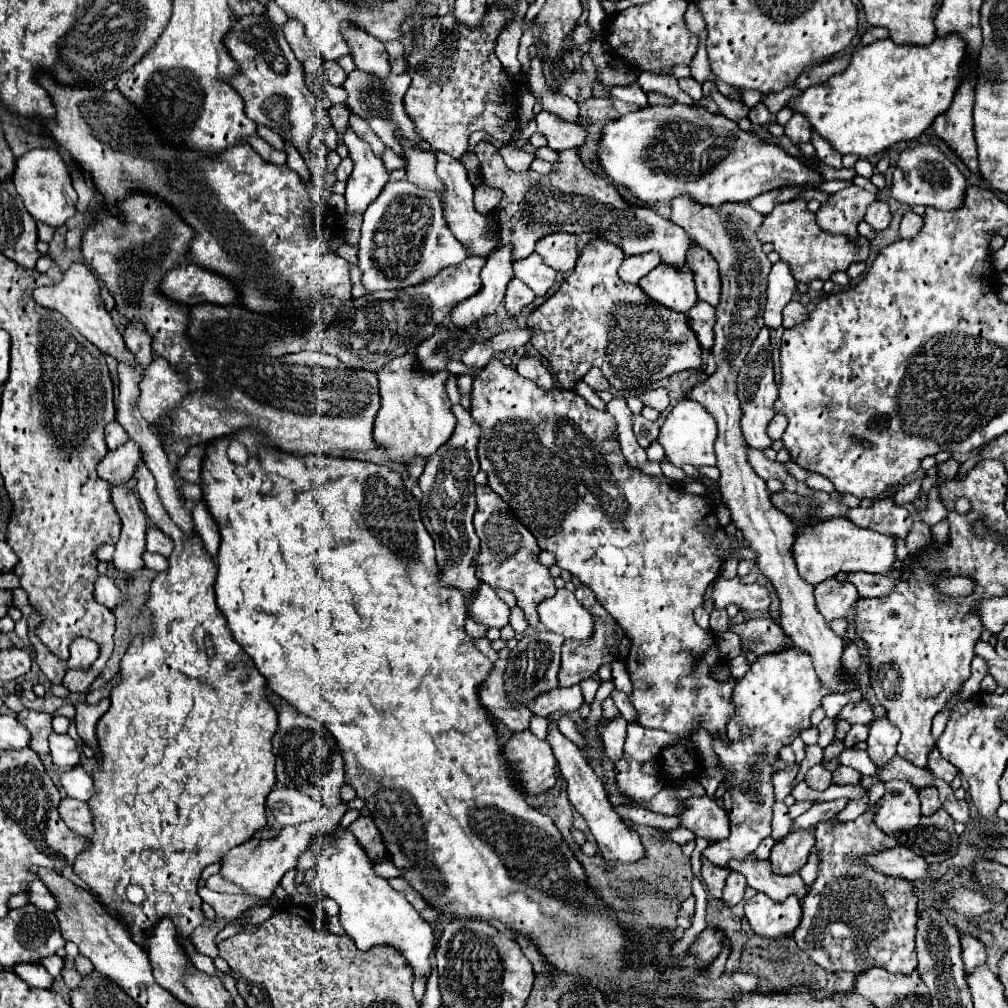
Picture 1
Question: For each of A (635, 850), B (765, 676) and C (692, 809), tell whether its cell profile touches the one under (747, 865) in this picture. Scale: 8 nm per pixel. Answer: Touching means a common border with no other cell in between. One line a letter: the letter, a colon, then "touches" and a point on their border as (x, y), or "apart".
A: apart
B: touches (738, 859)
C: apart

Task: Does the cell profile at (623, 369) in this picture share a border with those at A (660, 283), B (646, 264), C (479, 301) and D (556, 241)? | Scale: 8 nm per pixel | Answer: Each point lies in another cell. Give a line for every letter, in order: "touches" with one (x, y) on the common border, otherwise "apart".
A: touches (659, 301)
B: touches (621, 278)
C: apart
D: touches (574, 265)

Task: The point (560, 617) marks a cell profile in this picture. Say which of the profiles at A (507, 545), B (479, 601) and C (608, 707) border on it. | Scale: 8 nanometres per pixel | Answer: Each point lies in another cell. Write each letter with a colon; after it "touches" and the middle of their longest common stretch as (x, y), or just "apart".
A: touches (539, 604)
B: apart
C: apart

